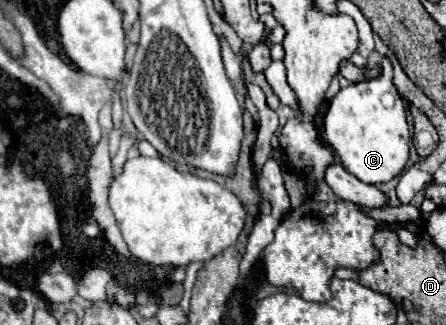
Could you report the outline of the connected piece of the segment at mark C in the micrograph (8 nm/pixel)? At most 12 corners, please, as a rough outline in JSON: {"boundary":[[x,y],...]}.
{"boundary":[[391,80],[341,88],[323,138],[365,184],[403,172],[411,132]]}

